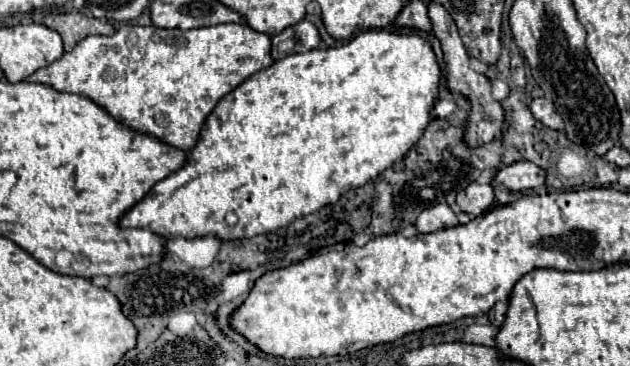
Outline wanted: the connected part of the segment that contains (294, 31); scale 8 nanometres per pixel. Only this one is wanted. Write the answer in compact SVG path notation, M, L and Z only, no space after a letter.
M304 19L304 21L300 21L300 23L296 23L296 25L290 25L290 27L284 29L280 35L274 35L274 37L272 37L272 57L274 57L274 59L284 57L284 53L278 49L280 41L284 41L284 39L292 39L292 41L294 41L294 47L288 49L286 55L288 55L288 53L312 51L312 49L316 49L318 43L320 43L320 35L318 35L316 27L314 27L310 21Z

